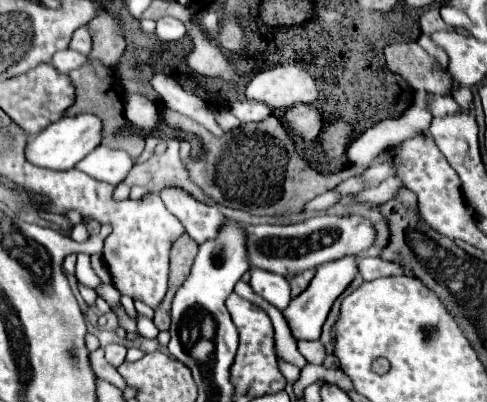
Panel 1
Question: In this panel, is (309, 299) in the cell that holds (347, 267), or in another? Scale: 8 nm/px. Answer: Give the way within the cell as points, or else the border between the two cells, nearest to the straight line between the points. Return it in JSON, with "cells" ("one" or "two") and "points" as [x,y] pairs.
{"cells":"one","points":[[327,277]]}

